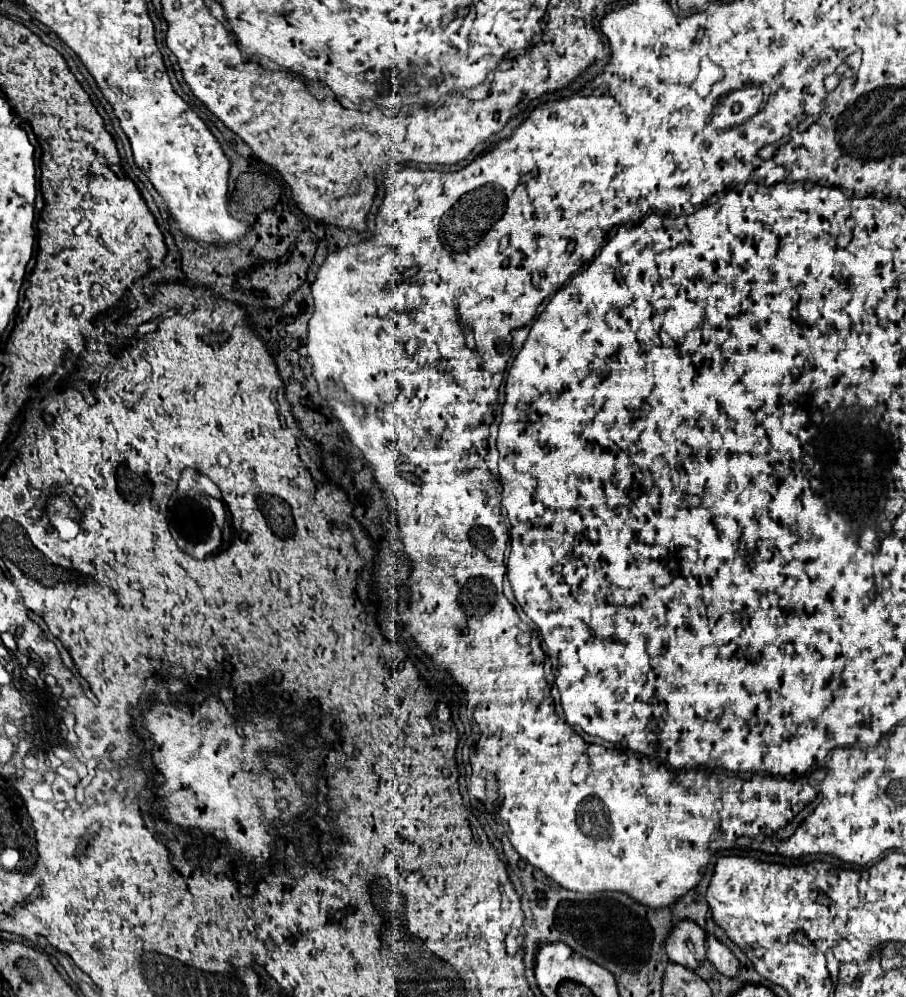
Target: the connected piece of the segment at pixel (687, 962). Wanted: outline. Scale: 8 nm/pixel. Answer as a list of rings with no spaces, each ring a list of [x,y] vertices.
[[[679,920],[665,936],[665,950],[671,962],[693,970],[705,960],[705,930],[693,920]]]

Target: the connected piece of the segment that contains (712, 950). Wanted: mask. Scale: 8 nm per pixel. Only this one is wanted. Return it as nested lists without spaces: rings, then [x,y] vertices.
[[[707,934],[707,960],[725,976],[737,976],[739,960],[733,956],[733,952],[719,942],[715,936]]]

